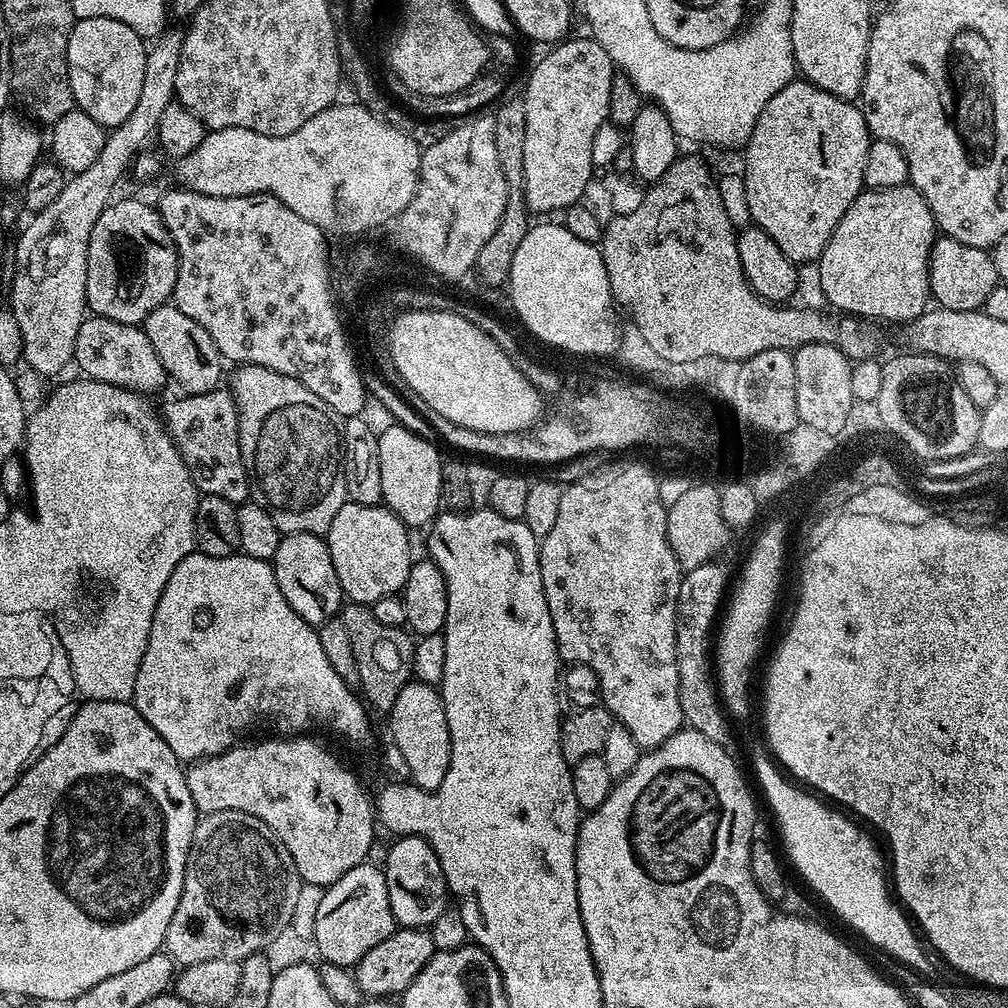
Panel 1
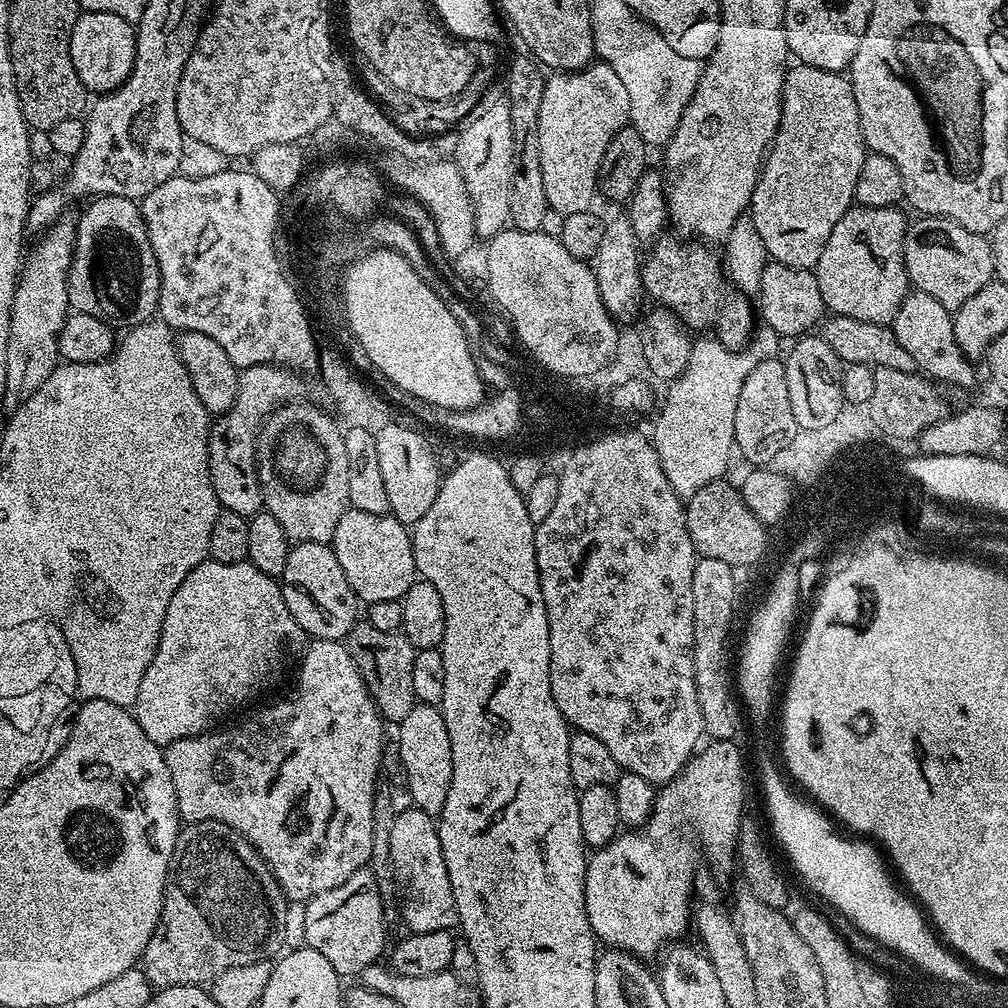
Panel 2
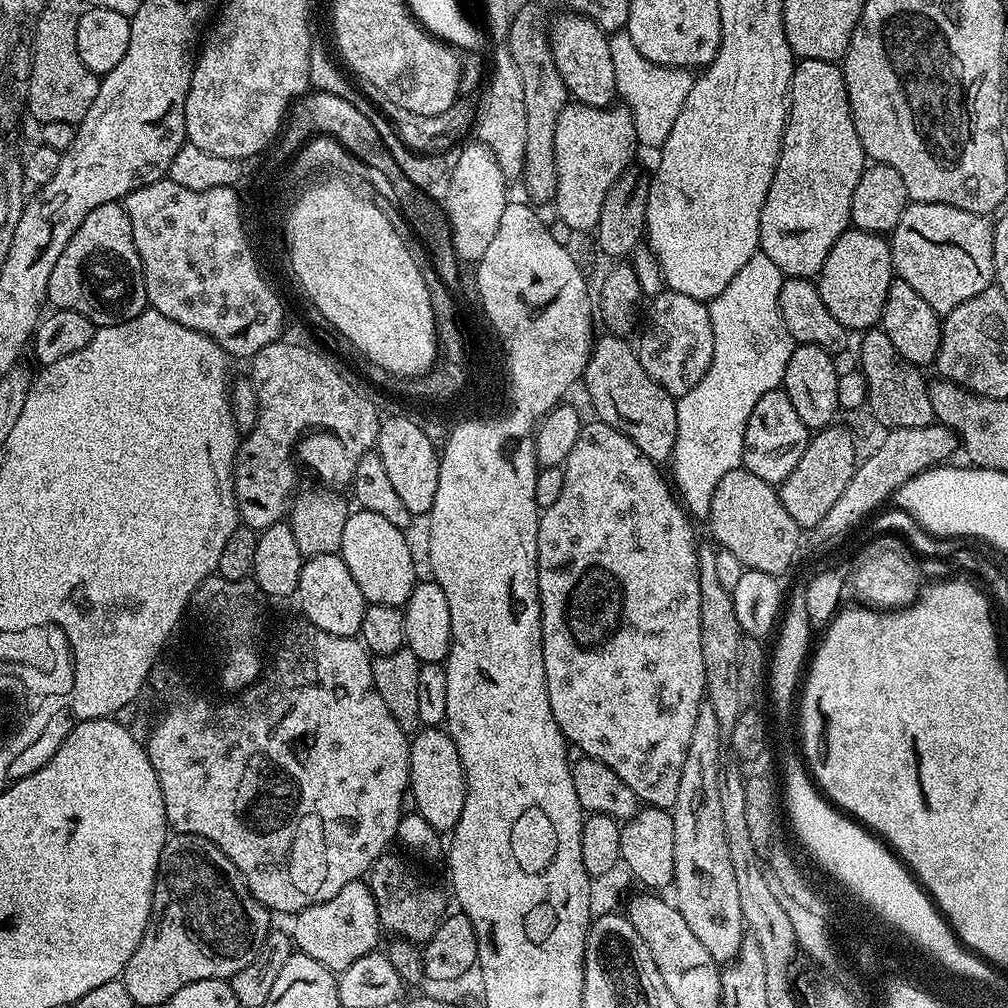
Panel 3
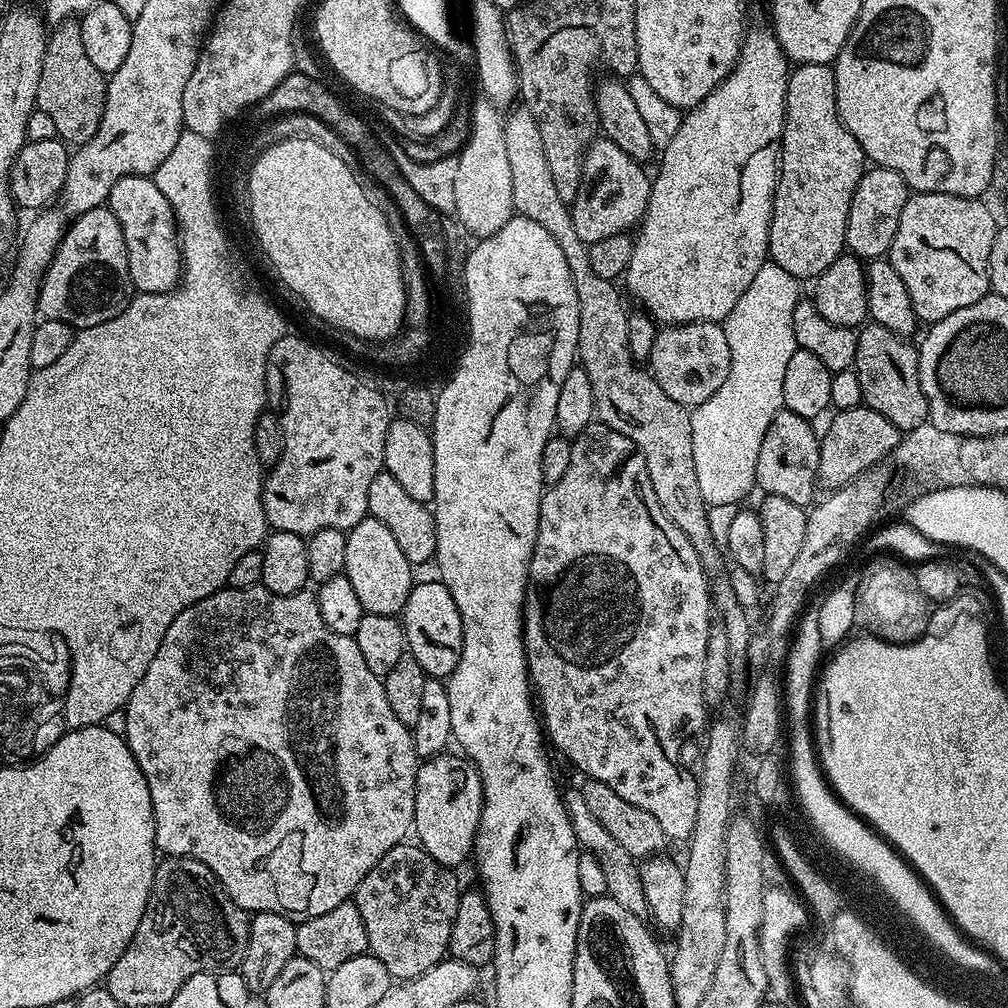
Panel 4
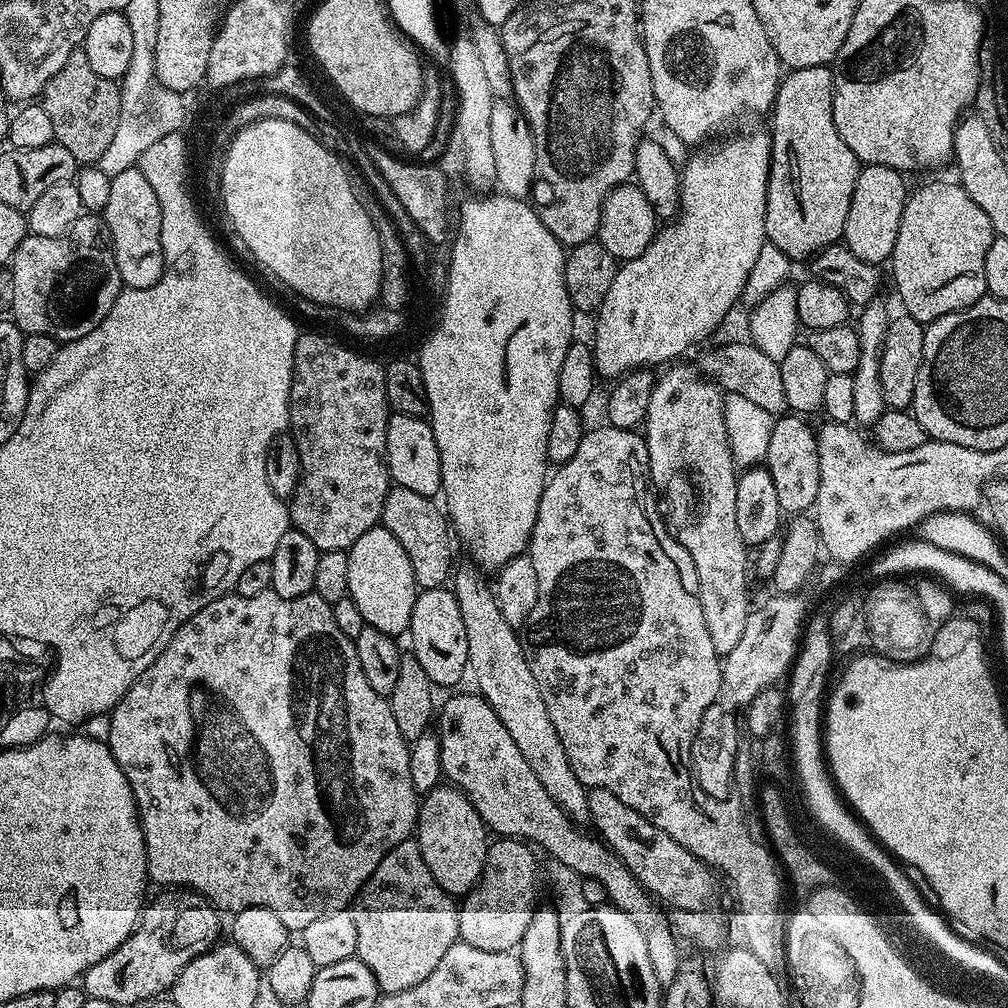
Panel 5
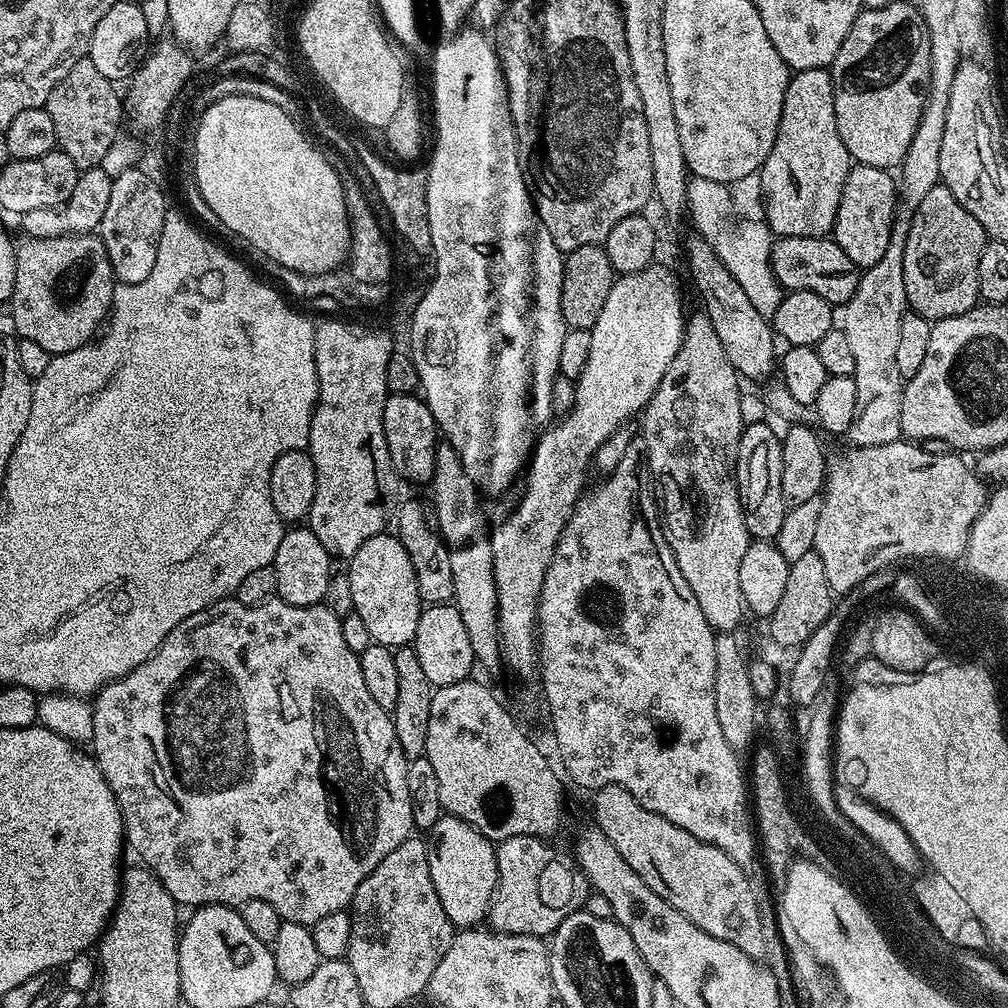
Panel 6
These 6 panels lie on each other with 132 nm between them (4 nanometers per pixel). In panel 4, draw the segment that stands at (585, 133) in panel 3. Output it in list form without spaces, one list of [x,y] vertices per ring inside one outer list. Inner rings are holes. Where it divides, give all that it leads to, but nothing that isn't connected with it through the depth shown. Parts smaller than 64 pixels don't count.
[[[597,138],[588,145],[580,189],[570,202],[574,231],[584,244],[602,242],[602,238],[610,238],[619,232],[631,233],[643,221],[652,189],[652,176],[644,173],[644,167],[641,161],[626,154],[622,146],[614,146],[614,142],[607,138]]]

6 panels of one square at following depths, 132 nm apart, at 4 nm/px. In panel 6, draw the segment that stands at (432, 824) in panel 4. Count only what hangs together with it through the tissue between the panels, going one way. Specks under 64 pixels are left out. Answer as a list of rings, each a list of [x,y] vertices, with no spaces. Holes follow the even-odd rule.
[[[447,814],[441,815],[440,820],[427,829],[426,843],[430,882],[434,882],[434,890],[438,890],[446,918],[450,918],[452,925],[460,930],[477,927],[481,923],[479,920],[483,921],[487,917],[492,896],[496,892],[496,844],[474,830],[474,826]]]

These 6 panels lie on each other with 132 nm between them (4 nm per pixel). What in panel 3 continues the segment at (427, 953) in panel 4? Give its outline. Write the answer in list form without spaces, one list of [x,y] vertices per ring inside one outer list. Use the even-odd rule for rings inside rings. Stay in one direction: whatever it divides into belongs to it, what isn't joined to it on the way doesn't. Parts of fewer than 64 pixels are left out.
[[[392,855],[380,856],[366,873],[368,889],[374,894],[374,902],[378,906],[380,927],[385,933],[393,932],[391,935],[401,940],[427,942],[449,911],[449,897],[446,892],[444,897],[438,885],[423,880],[402,857]]]

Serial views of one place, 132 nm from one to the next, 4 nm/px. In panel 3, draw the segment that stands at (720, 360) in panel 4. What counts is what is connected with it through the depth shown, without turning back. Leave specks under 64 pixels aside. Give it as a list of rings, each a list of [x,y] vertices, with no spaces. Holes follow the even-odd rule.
[[[671,290],[651,297],[648,317],[643,318],[644,333],[638,343],[638,355],[646,374],[674,398],[685,396],[710,370],[714,358],[714,330],[710,326],[707,303]]]

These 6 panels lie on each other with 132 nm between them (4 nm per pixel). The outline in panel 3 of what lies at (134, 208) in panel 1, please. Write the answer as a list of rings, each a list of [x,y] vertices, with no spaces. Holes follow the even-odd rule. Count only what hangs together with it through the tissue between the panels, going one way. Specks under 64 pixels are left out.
[[[123,203],[103,204],[86,214],[74,238],[66,242],[62,258],[54,262],[47,303],[53,309],[74,310],[101,328],[138,318],[149,307],[142,258],[138,258],[138,246],[134,246],[130,218]]]

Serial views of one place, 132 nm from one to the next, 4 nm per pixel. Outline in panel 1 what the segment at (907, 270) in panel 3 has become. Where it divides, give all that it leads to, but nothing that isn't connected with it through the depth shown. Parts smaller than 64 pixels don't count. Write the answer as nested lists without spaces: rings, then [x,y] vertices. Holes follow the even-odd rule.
[[[941,235],[932,243],[928,258],[928,290],[931,299],[939,307],[967,312],[983,309],[986,297],[997,283],[996,267],[985,249],[966,246],[946,235]]]

